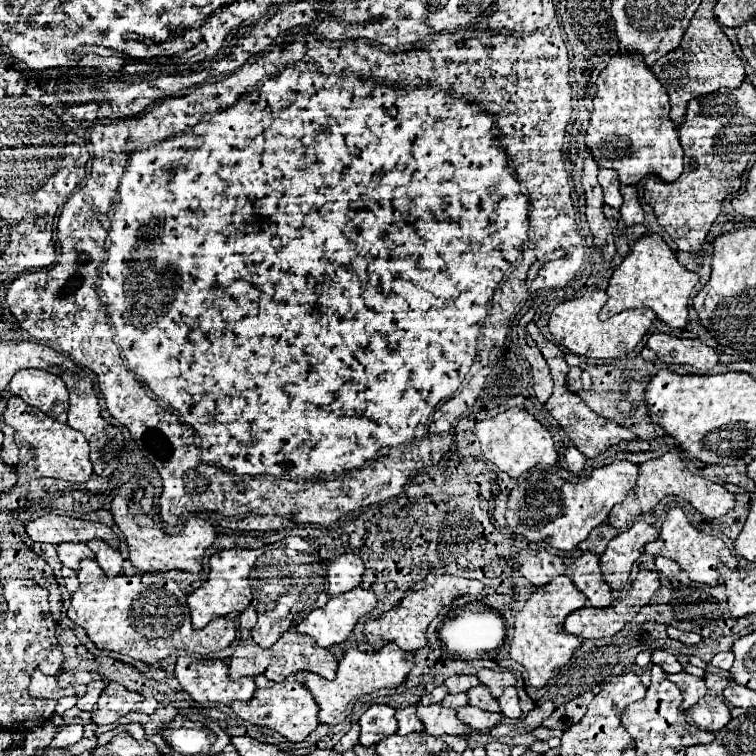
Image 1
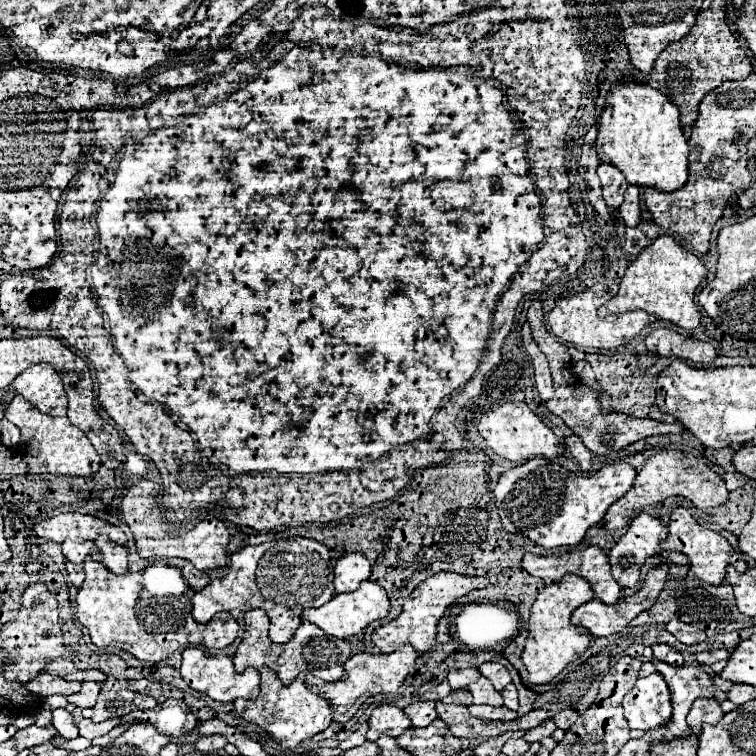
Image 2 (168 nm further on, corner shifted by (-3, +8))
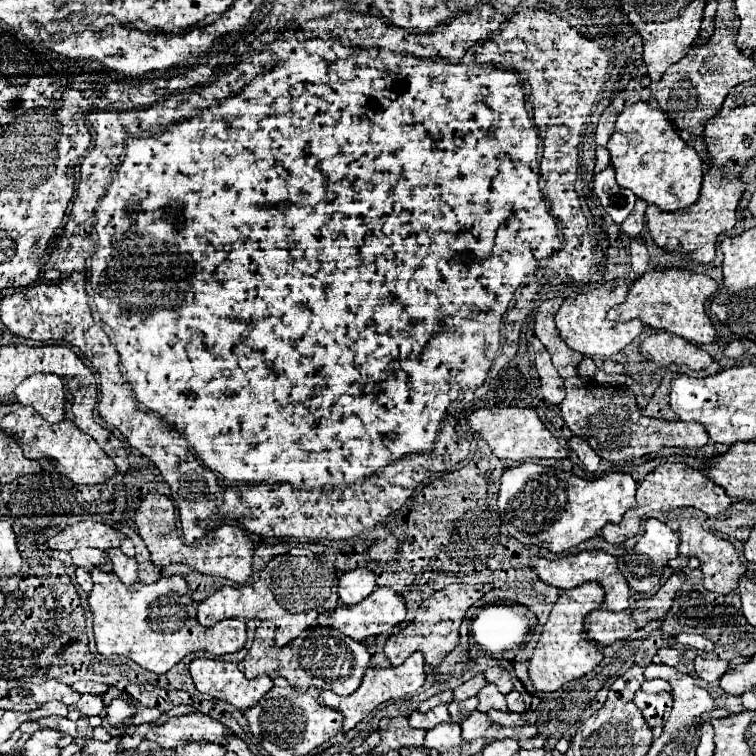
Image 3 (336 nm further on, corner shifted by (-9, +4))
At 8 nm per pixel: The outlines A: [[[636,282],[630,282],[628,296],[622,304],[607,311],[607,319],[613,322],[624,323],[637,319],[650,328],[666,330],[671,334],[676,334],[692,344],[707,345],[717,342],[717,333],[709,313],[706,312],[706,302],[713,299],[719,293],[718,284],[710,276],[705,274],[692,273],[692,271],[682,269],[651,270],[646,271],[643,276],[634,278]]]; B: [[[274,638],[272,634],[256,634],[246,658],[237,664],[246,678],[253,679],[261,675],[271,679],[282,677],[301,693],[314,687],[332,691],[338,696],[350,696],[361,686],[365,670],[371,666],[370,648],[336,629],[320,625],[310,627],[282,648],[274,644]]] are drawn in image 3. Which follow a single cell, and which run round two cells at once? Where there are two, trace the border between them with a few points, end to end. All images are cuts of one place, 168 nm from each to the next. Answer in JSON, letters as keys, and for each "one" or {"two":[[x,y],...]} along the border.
{"A":"one","B":"one"}

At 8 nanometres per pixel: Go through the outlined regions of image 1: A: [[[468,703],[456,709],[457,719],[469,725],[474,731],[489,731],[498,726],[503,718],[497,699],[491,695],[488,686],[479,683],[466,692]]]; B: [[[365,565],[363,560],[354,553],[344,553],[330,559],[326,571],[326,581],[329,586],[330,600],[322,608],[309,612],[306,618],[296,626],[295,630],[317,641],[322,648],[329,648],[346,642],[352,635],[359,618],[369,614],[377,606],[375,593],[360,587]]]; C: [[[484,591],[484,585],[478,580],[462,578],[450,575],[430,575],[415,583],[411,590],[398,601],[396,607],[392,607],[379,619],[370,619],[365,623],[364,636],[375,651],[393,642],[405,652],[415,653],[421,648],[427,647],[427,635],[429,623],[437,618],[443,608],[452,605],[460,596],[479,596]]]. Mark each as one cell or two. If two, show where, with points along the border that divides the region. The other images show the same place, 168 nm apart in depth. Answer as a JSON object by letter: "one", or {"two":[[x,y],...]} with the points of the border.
{"A":{"two":[[467,703],[481,709],[499,713]]},"B":{"two":[[359,587],[354,587],[330,597]]},"C":"one"}

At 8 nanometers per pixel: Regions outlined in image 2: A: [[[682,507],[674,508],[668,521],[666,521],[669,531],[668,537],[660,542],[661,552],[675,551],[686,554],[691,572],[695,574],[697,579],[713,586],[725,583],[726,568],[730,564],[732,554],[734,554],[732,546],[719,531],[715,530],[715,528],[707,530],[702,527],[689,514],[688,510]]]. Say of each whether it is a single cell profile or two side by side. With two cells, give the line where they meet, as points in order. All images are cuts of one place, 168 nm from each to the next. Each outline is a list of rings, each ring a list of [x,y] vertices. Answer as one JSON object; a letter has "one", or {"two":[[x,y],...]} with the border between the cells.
{"A":"one"}

